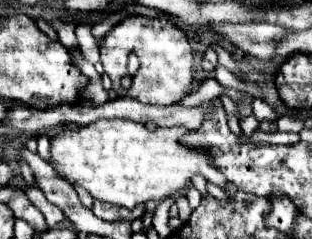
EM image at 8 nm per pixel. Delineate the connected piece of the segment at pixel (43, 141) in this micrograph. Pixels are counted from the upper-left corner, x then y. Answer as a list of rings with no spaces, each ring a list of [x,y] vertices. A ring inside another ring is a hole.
[[[38,135],[37,153],[48,162],[51,159],[50,148],[51,148],[50,138],[47,135]]]

